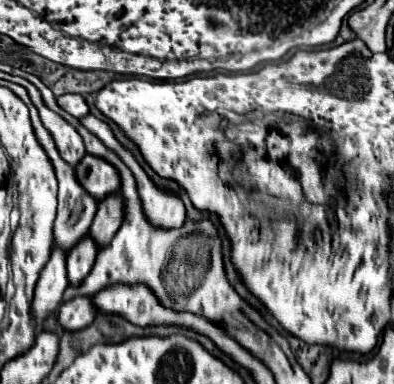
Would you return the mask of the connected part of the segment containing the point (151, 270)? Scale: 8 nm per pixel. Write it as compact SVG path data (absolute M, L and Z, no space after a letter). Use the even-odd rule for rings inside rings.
M61 114L83 138L85 150L91 156L103 156L109 164L115 164L119 168L119 178L121 178L121 196L123 196L123 224L119 232L113 236L111 244L107 244L103 250L99 250L99 256L95 260L95 268L91 274L83 280L79 288L67 288L65 290L65 300L77 298L77 296L95 296L95 292L111 286L111 284L145 284L155 292L155 298L159 304L165 308L171 308L175 312L193 312L199 316L207 316L207 320L223 324L223 316L231 314L239 308L233 306L233 300L237 294L229 286L225 278L225 268L221 260L221 242L217 236L217 228L209 222L203 220L199 224L195 222L185 222L179 230L163 230L155 228L147 222L135 178L129 172L129 168L121 162L121 158L111 152L109 148L103 146L99 138L95 138L91 132L87 132L77 118L71 114Z

